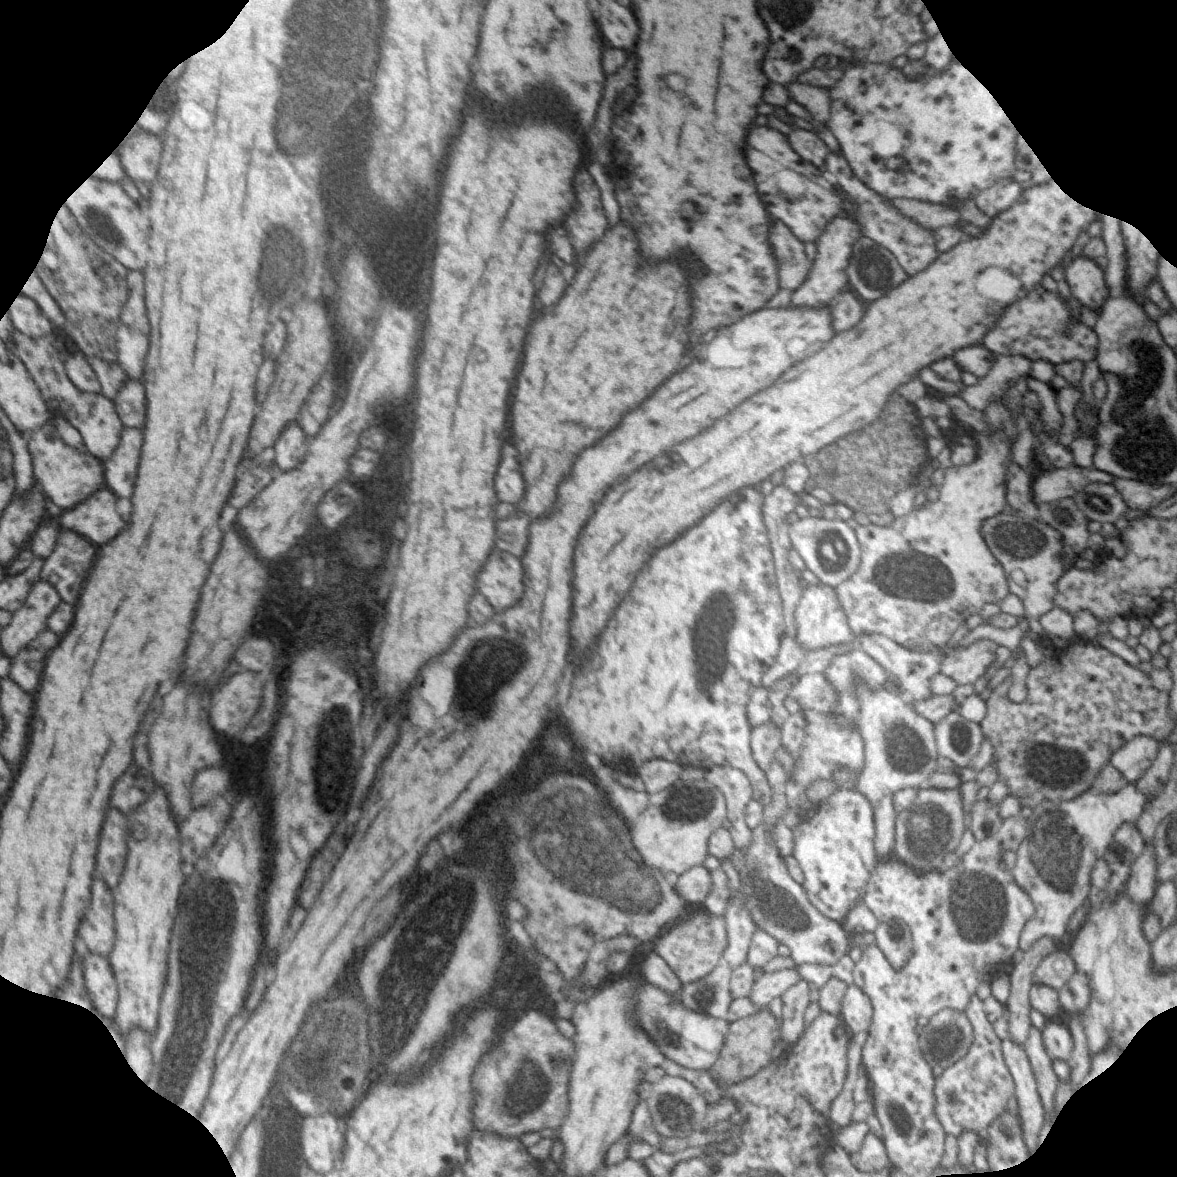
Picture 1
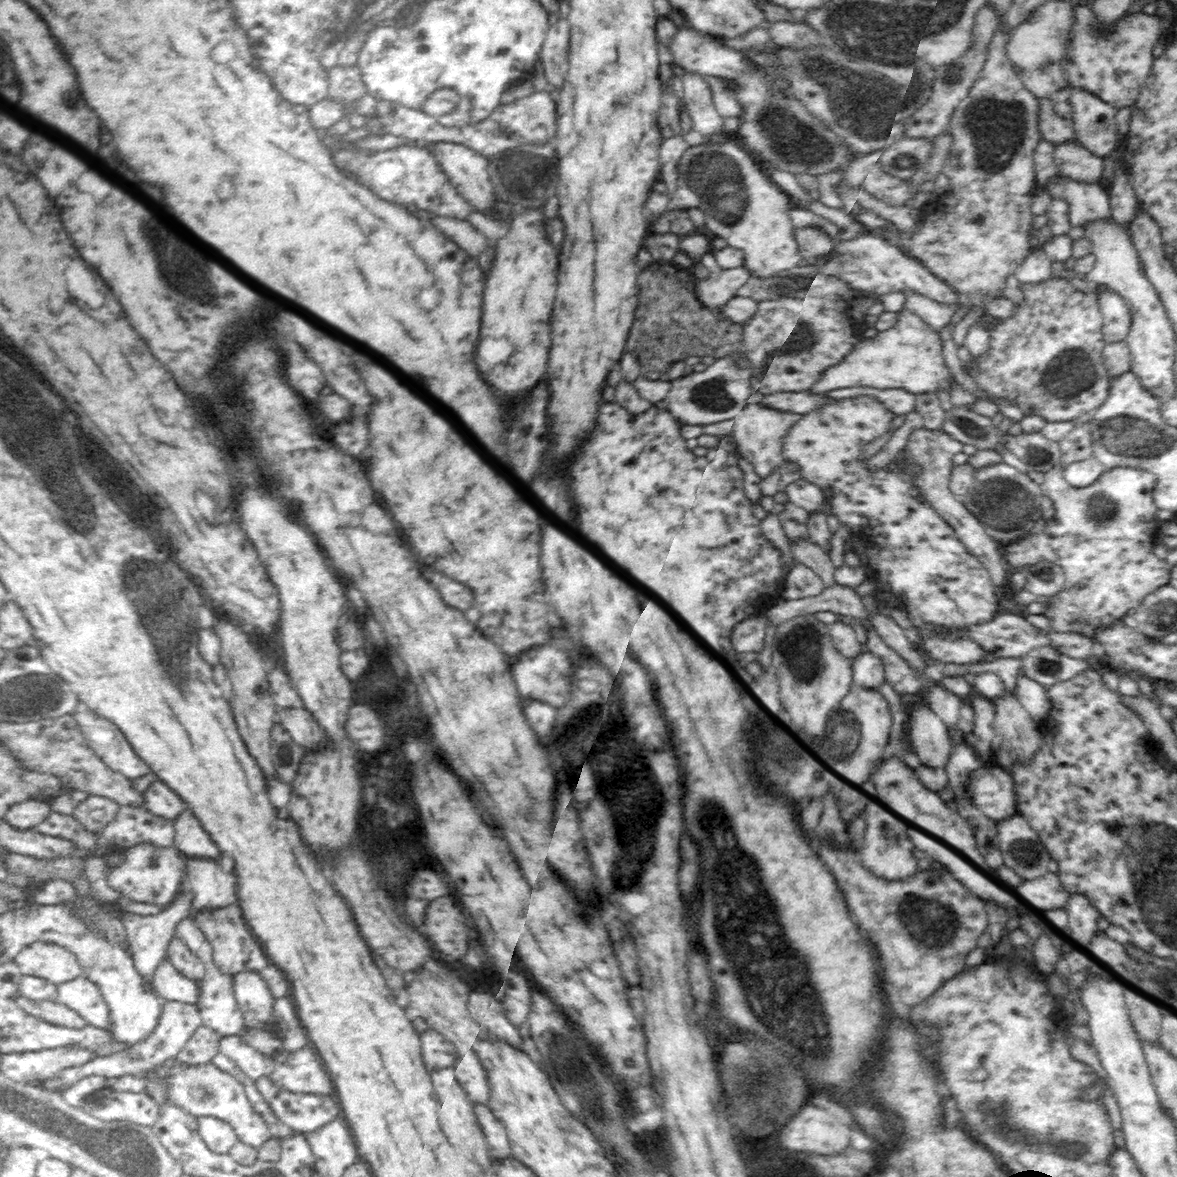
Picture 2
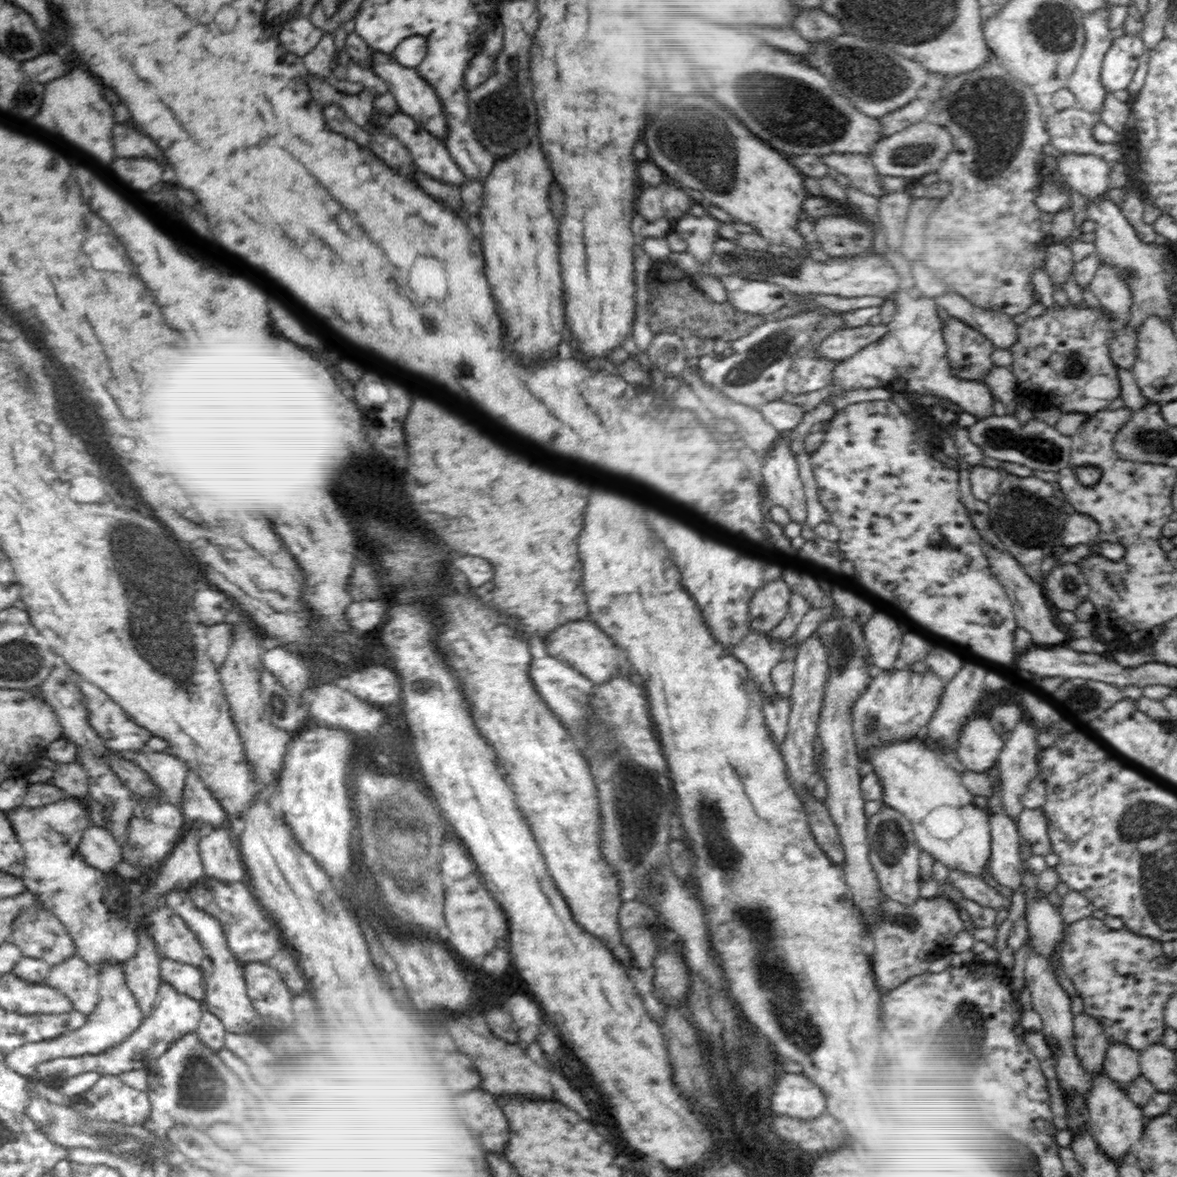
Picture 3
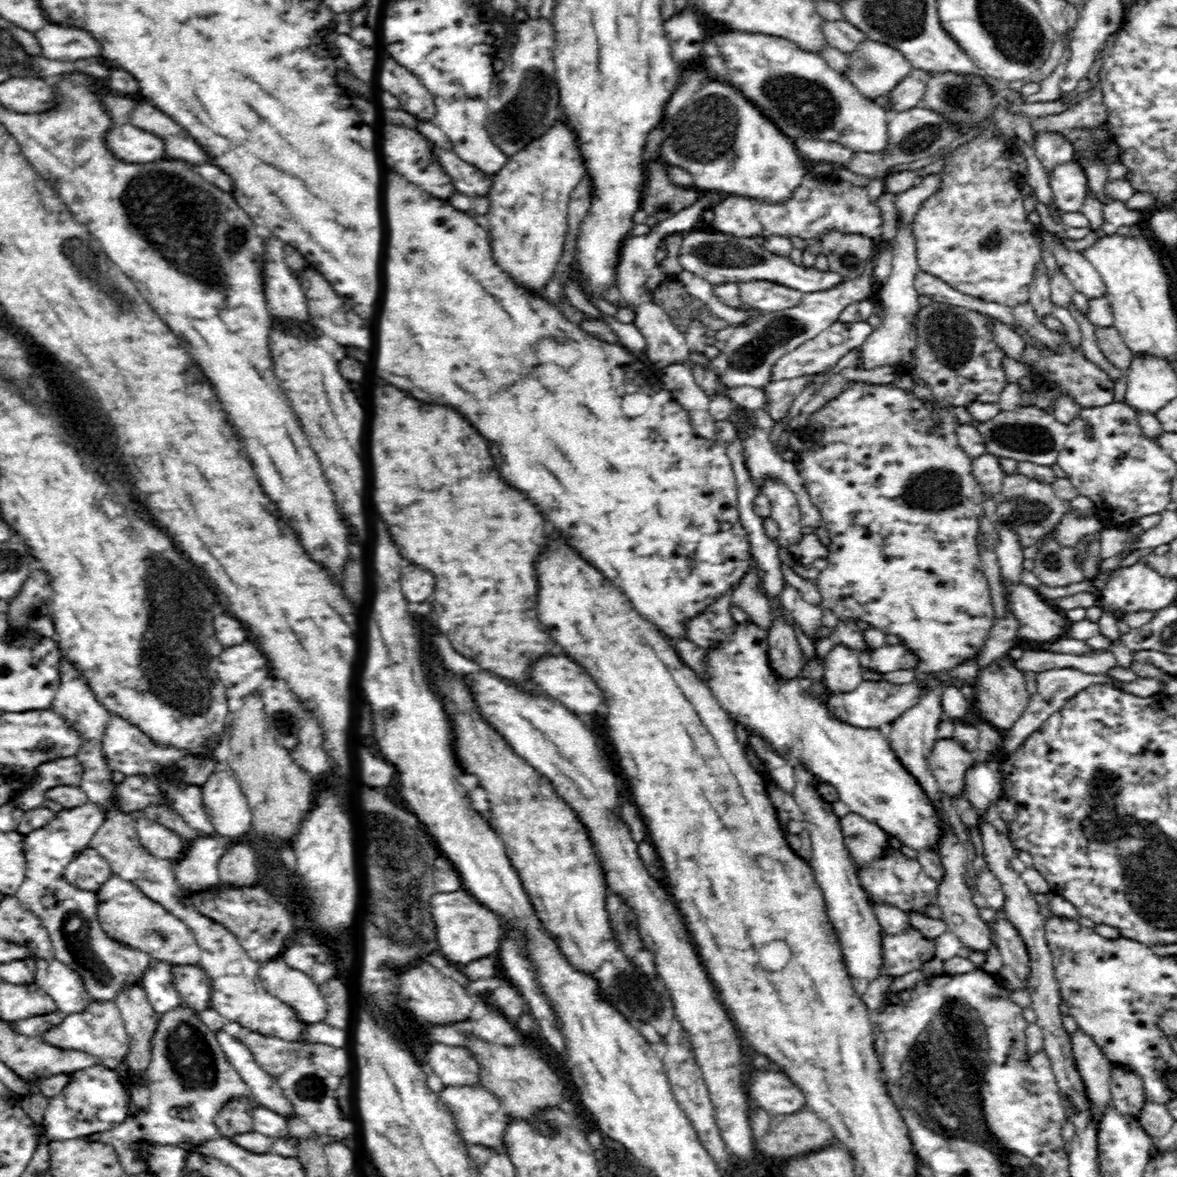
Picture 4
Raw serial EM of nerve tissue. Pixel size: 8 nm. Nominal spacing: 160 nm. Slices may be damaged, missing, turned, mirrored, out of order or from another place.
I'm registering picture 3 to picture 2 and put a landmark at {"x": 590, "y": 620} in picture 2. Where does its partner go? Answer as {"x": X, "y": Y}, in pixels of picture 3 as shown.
{"x": 619, "y": 592}

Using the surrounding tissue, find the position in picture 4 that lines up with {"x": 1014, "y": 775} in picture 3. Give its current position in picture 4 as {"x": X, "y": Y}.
{"x": 978, "y": 789}

